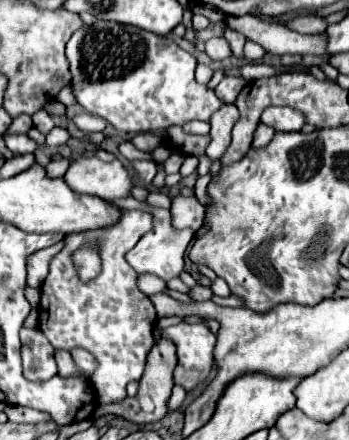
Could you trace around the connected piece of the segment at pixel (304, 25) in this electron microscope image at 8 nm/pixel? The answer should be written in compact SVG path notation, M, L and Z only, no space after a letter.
M296 17L296 19L288 21L286 27L290 27L296 33L302 33L302 35L320 35L328 27L328 23L322 17Z

